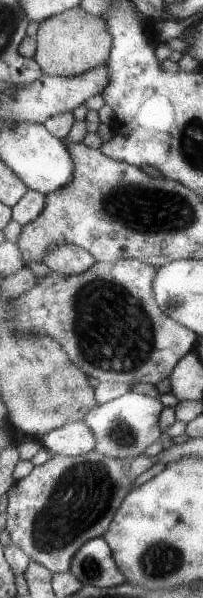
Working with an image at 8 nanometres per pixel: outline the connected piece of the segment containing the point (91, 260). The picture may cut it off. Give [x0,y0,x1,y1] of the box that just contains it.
[43,245,97,277]

